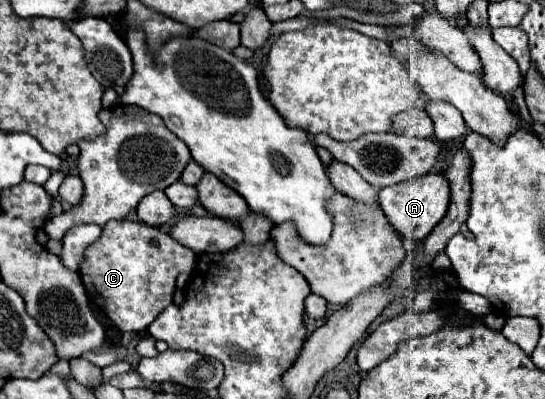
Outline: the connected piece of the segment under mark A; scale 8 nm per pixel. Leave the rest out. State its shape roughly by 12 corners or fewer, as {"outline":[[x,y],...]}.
{"outline":[[443,171],[379,191],[379,205],[403,237],[425,239],[445,217]]}

